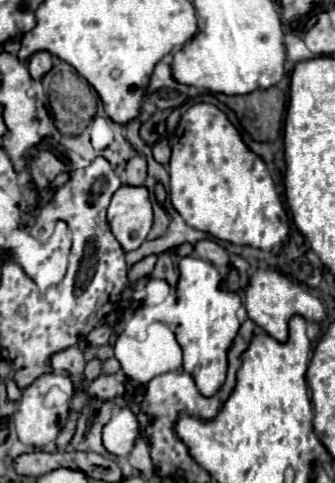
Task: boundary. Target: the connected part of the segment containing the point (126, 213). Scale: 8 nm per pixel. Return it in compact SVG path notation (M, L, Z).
M121 185L107 209L107 219L113 235L125 251L137 249L151 231L153 209L145 185Z

